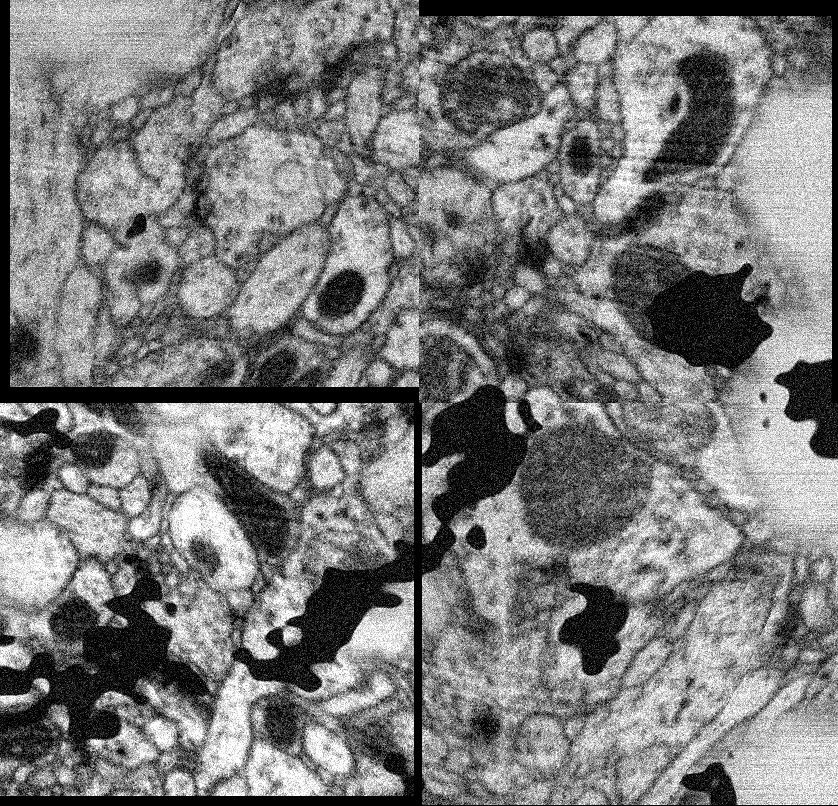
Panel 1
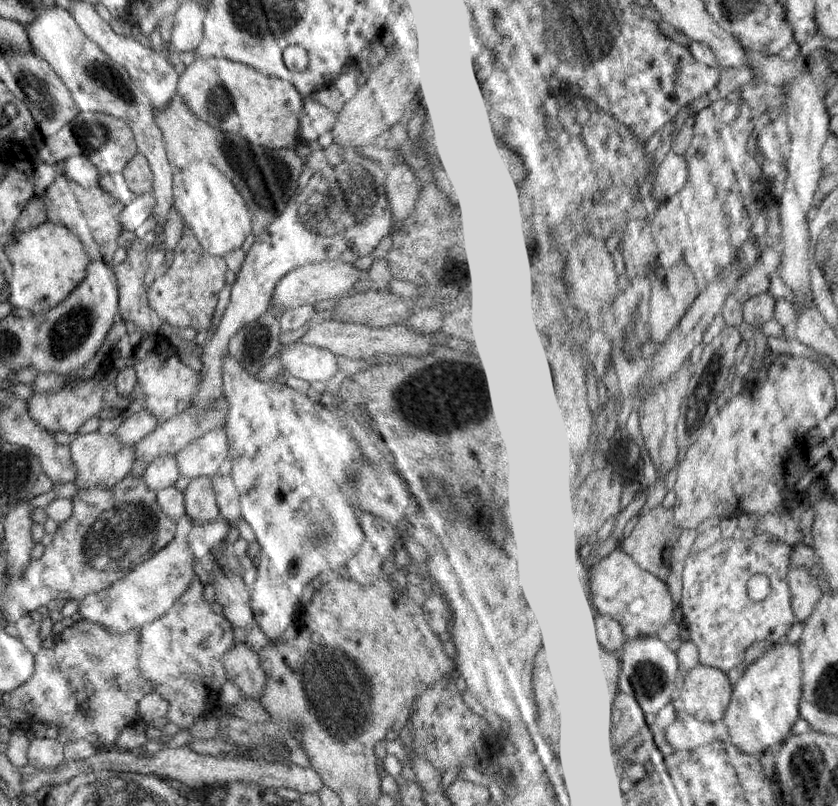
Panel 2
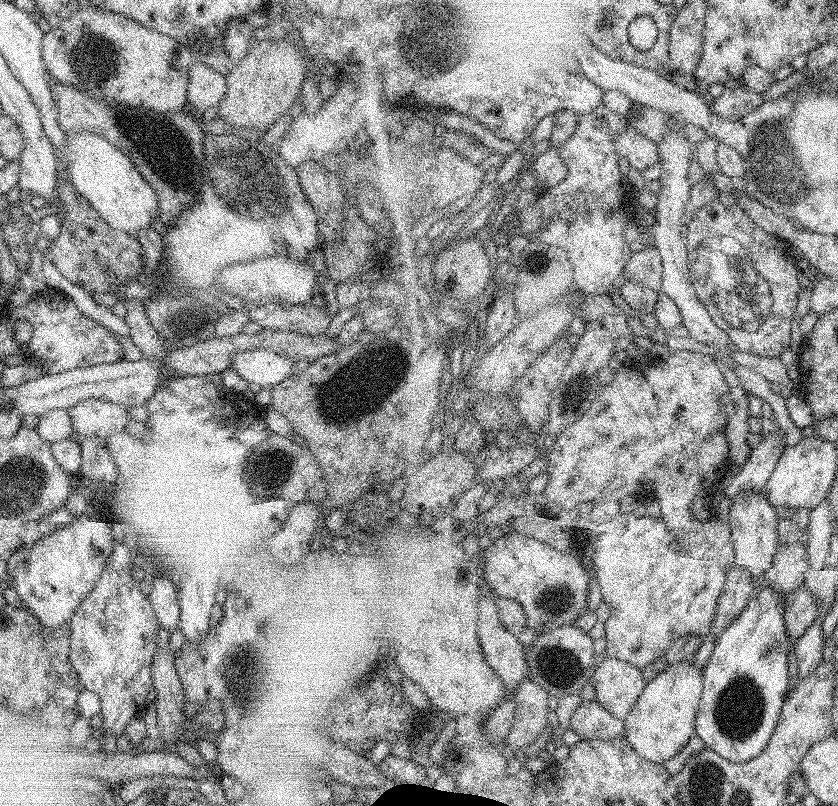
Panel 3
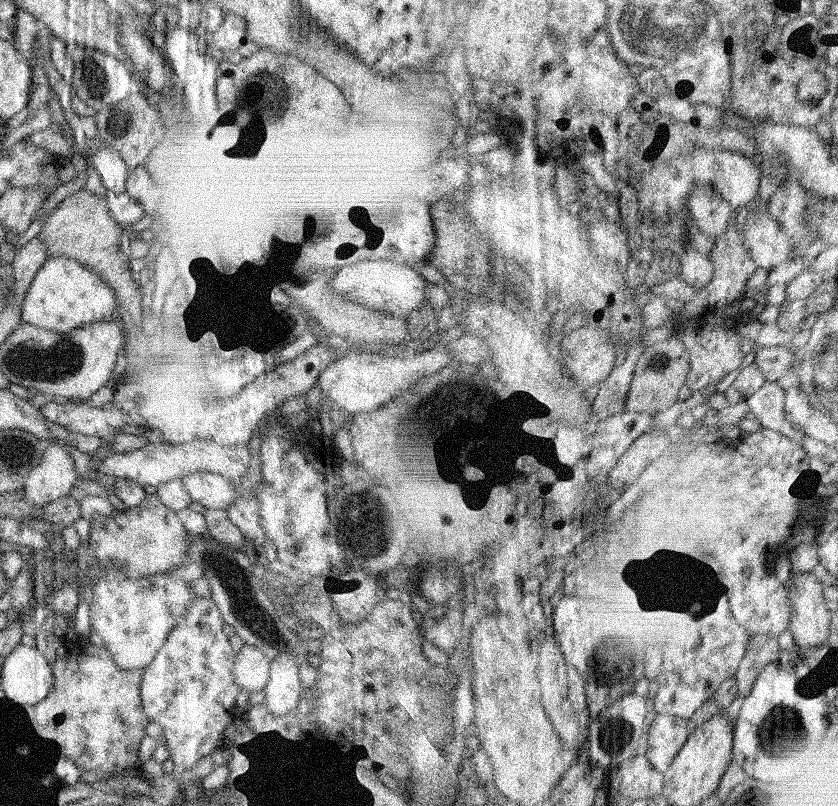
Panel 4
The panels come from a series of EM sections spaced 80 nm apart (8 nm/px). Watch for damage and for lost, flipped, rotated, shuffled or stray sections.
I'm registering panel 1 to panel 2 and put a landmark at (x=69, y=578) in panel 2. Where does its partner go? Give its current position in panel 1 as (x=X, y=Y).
(x=431, y=120)

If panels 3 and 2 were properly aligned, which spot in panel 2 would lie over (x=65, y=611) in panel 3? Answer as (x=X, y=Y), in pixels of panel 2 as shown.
(x=131, y=632)

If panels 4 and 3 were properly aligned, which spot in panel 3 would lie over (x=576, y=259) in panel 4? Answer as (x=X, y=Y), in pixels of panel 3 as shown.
(x=432, y=192)

